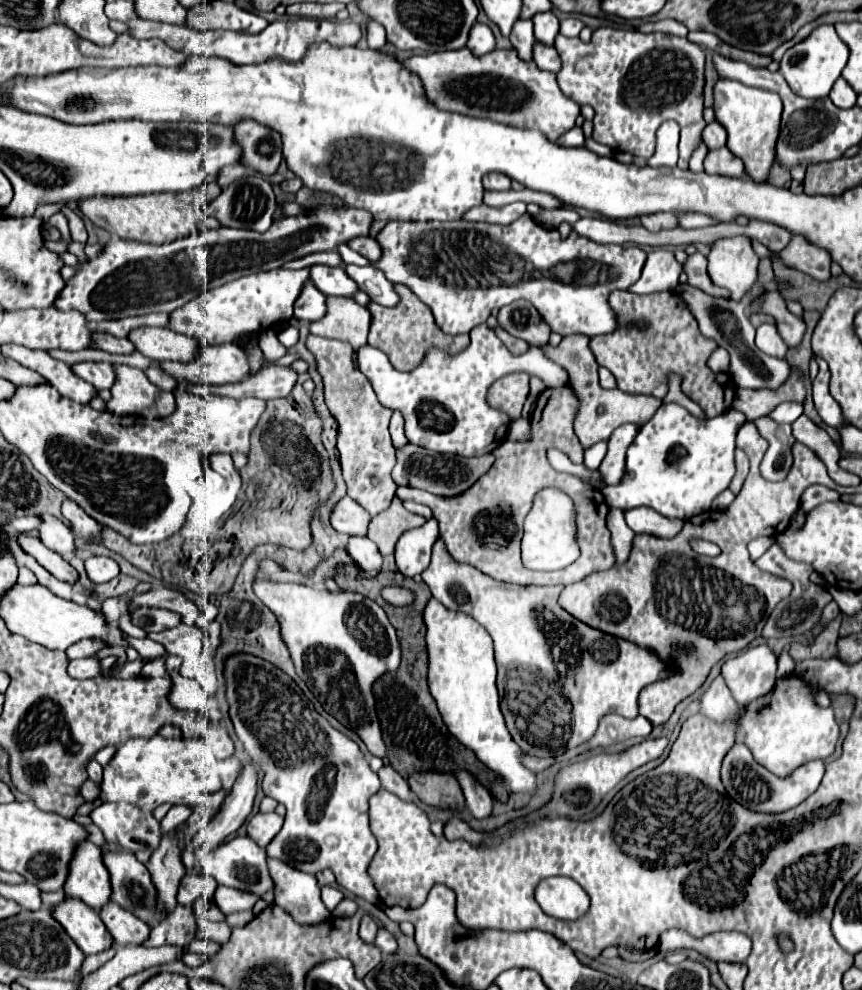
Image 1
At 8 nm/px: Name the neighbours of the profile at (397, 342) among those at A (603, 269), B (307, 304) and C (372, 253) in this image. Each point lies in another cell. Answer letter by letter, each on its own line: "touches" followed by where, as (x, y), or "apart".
A: touches (430, 311)
B: apart
C: apart

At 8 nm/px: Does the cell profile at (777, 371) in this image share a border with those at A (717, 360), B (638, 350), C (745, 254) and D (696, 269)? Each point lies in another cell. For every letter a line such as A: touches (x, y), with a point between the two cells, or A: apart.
A: touches (728, 354)
B: touches (696, 319)
C: touches (736, 300)
D: touches (707, 292)

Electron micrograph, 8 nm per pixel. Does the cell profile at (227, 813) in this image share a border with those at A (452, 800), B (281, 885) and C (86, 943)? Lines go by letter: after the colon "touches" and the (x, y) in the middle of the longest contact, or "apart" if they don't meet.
A: apart
B: apart
C: apart

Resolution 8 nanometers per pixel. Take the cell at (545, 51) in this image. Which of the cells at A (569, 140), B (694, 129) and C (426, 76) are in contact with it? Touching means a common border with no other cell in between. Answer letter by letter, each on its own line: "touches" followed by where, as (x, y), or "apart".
A: apart
B: touches (559, 57)
C: touches (541, 68)

